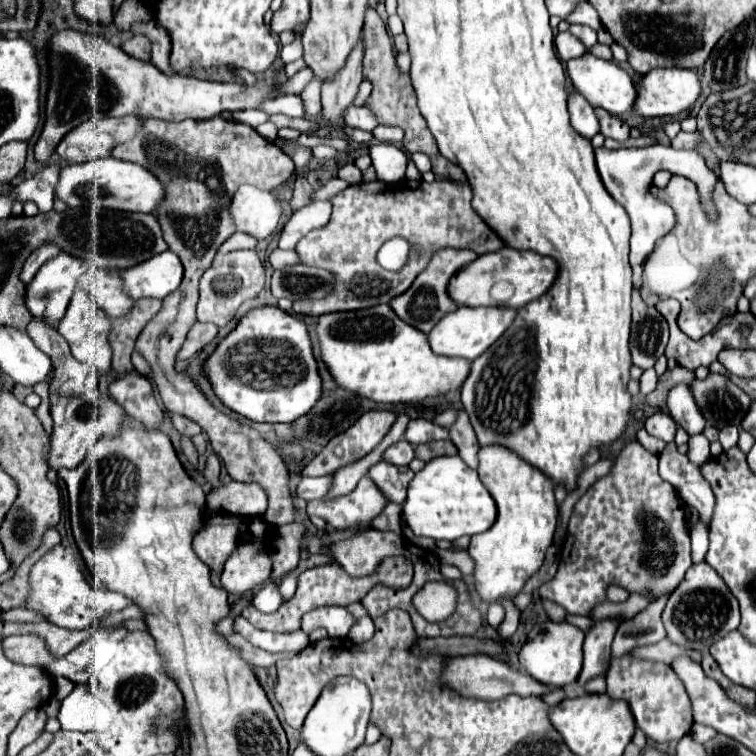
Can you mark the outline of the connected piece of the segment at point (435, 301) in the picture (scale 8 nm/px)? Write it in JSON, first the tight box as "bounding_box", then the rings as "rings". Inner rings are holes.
{"bounding_box":[390,248,478,334],"rings":[[[456,248],[436,250],[436,252],[432,254],[426,270],[414,280],[414,284],[412,284],[404,294],[396,296],[396,298],[390,302],[392,310],[394,310],[404,322],[408,322],[410,326],[414,326],[414,328],[418,328],[420,332],[428,334],[442,316],[446,316],[448,312],[452,312],[452,310],[458,308],[458,306],[448,298],[448,294],[446,294],[448,280],[450,280],[452,274],[456,274],[460,268],[464,268],[466,264],[470,264],[476,256],[478,256],[478,254],[476,254],[474,250],[466,250],[466,248],[462,248],[462,250],[456,250]]]}

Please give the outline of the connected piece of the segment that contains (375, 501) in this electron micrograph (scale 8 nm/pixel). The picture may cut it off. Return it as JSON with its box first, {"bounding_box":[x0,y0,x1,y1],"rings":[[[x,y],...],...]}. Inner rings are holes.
{"bounding_box":[308,476,386,530],"rings":[[[364,476],[346,496],[308,502],[308,514],[324,518],[336,530],[366,528],[382,512],[384,504],[386,498],[380,494],[376,484]]]}

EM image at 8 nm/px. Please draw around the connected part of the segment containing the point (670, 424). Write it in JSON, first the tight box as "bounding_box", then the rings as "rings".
{"bounding_box":[644,410,676,442],"rings":[[[662,410],[654,412],[652,416],[648,416],[646,422],[644,422],[644,426],[646,426],[646,430],[648,430],[652,436],[662,438],[664,442],[672,442],[672,440],[674,440],[676,422],[672,420],[670,414],[666,414],[666,412],[662,412]]]}

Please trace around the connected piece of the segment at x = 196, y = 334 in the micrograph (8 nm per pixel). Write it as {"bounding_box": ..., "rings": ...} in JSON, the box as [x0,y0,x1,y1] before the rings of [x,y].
{"bounding_box":[178,322,218,360],"rings":[[[196,322],[190,332],[188,332],[188,338],[184,340],[180,352],[178,352],[178,360],[188,360],[190,356],[194,356],[196,352],[200,352],[206,344],[210,344],[218,334],[218,328],[214,324],[202,324],[202,322]]]}

